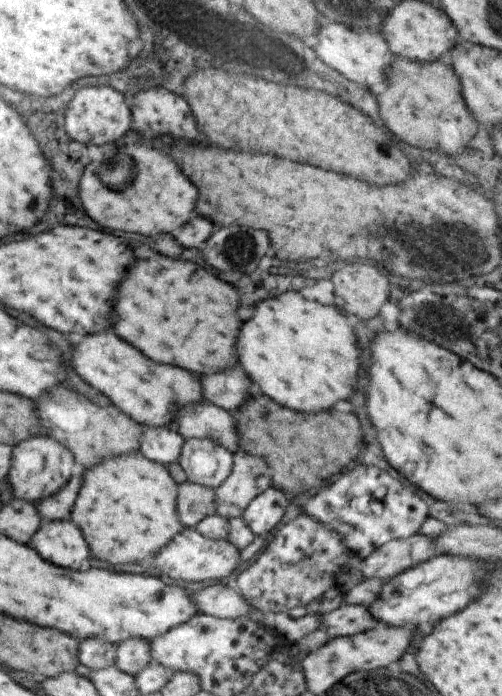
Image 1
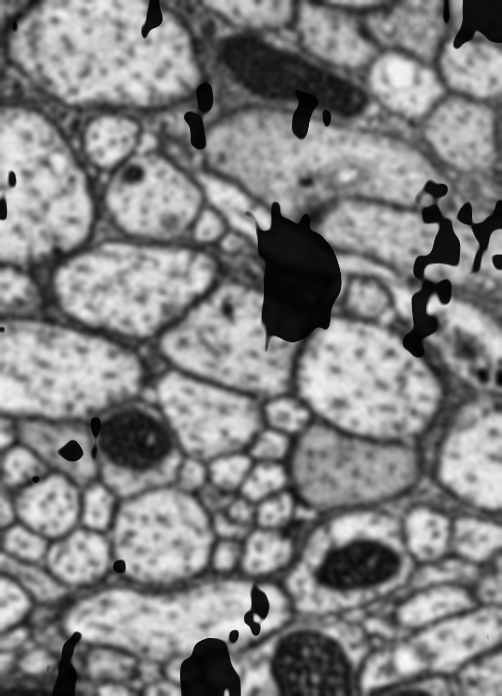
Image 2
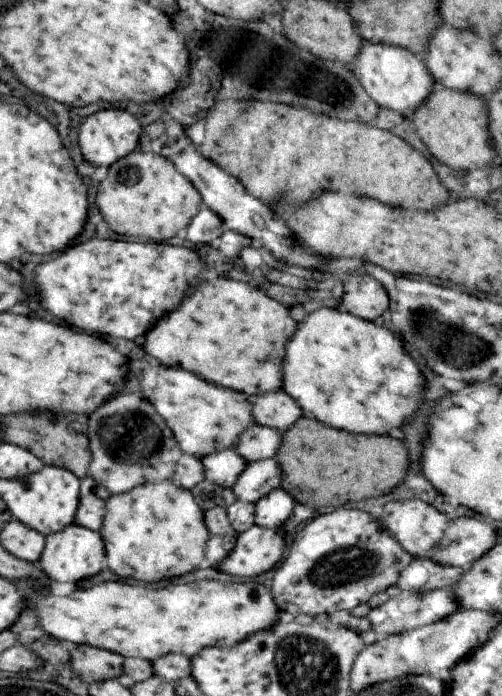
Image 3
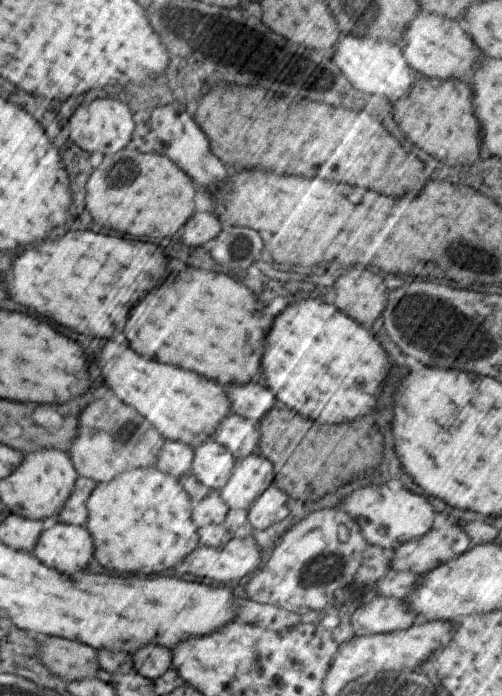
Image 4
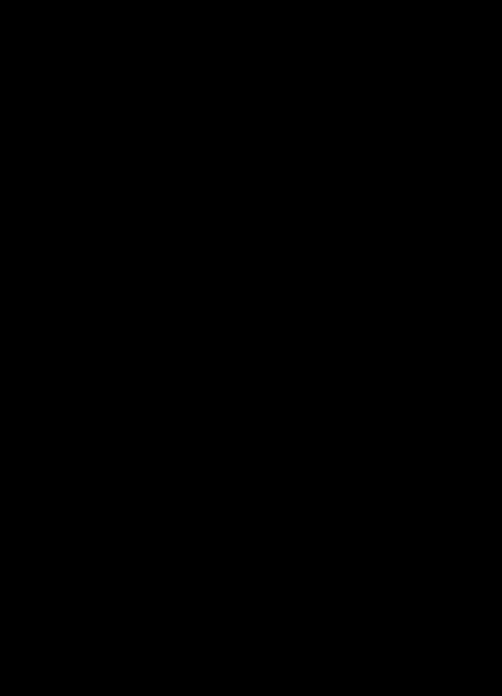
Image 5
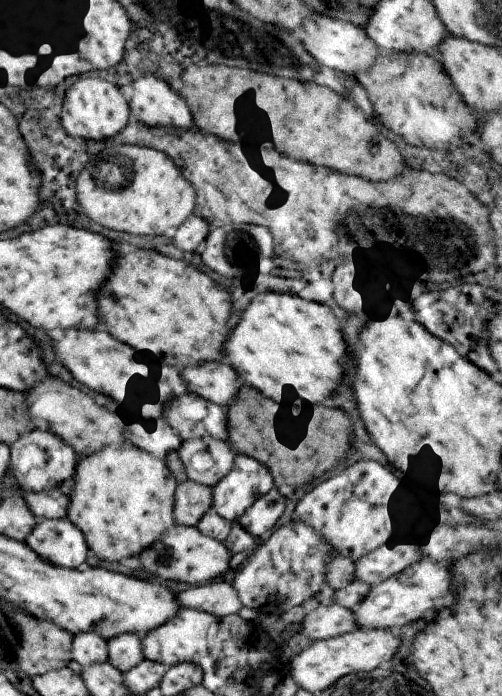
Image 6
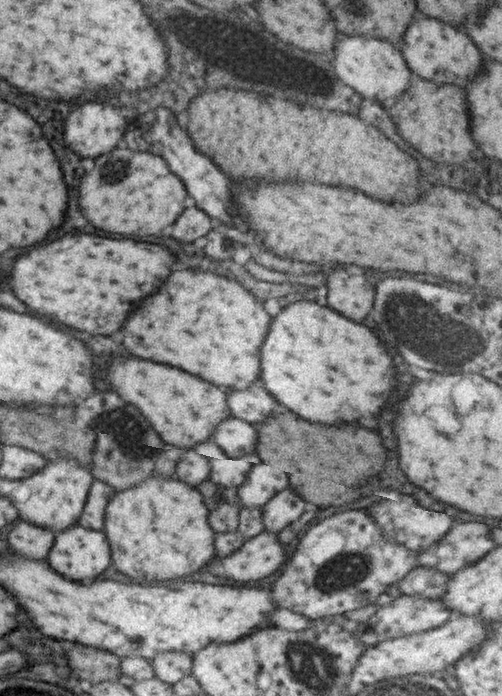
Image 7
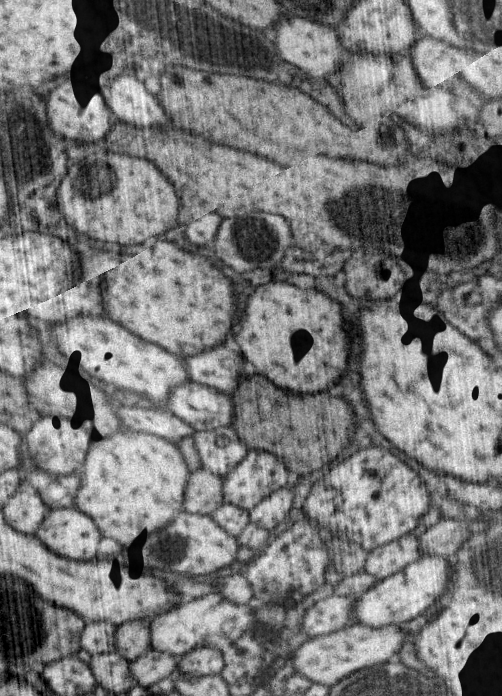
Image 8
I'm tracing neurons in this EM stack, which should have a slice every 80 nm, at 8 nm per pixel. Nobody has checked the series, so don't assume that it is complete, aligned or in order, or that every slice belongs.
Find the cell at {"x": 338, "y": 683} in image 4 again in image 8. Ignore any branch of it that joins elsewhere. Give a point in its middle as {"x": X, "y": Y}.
{"x": 325, "y": 660}

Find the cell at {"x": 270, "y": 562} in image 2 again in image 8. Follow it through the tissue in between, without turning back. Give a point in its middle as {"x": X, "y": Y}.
{"x": 192, "y": 544}

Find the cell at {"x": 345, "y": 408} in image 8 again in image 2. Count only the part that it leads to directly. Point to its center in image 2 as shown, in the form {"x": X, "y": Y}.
{"x": 329, "y": 471}

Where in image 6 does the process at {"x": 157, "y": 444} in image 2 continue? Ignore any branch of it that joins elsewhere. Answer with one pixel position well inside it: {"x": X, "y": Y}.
{"x": 54, "y": 408}

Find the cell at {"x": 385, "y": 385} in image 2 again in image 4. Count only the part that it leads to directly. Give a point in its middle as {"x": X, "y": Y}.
{"x": 320, "y": 363}

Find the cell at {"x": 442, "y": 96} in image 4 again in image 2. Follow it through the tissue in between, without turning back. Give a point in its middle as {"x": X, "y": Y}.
{"x": 463, "y": 134}

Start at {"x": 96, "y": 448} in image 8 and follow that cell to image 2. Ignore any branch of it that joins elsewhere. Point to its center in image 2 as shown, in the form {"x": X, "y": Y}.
{"x": 164, "y": 536}

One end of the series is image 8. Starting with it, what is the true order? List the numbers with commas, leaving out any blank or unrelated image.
8, 6, 1, 4, 7, 3, 2

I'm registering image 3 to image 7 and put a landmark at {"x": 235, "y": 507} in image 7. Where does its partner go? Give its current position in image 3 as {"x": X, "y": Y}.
{"x": 223, "y": 504}

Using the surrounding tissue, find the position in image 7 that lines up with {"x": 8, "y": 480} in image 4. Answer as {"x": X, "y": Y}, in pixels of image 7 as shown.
{"x": 20, "y": 483}

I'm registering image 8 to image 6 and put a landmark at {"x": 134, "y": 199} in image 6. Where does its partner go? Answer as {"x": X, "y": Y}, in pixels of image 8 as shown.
{"x": 119, "y": 207}

